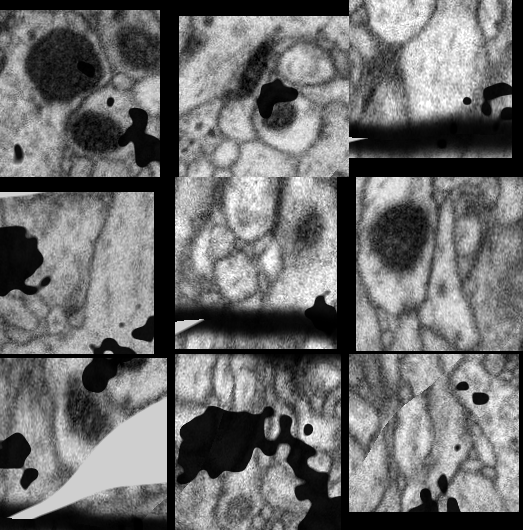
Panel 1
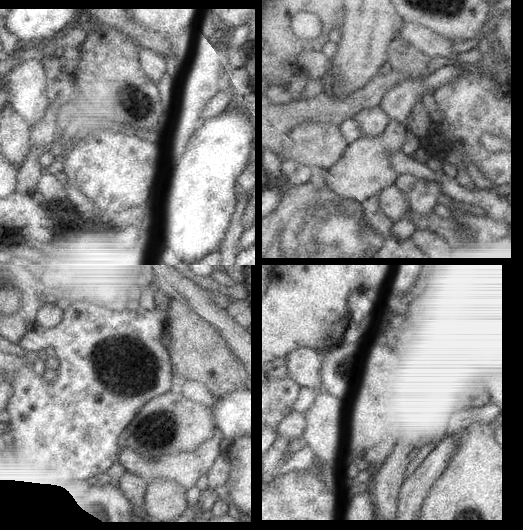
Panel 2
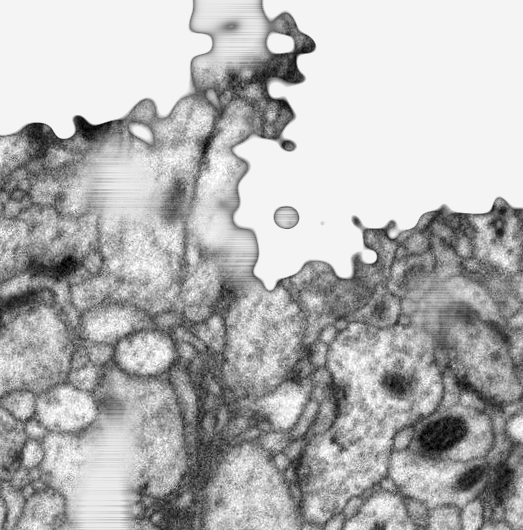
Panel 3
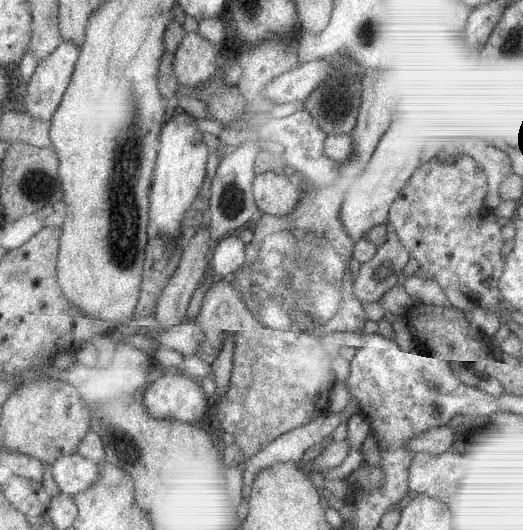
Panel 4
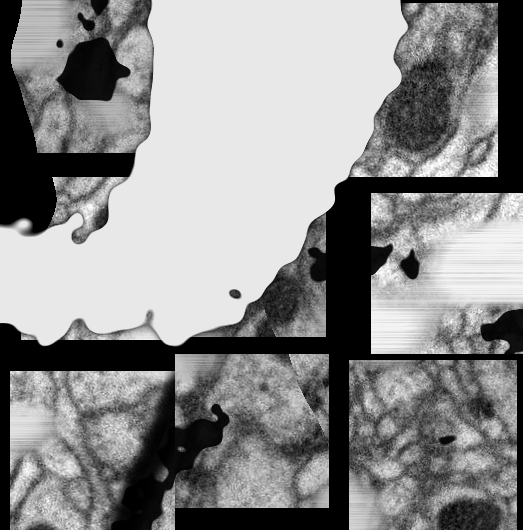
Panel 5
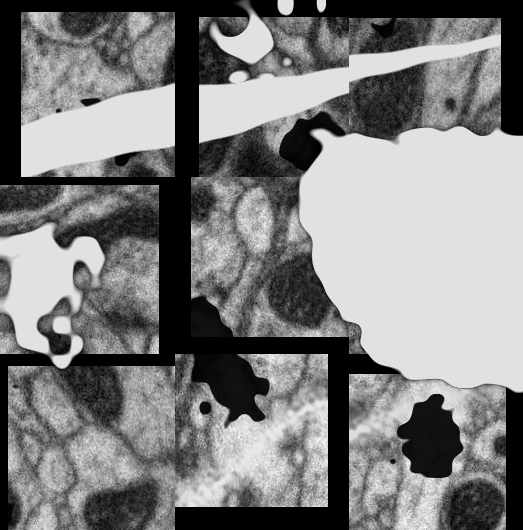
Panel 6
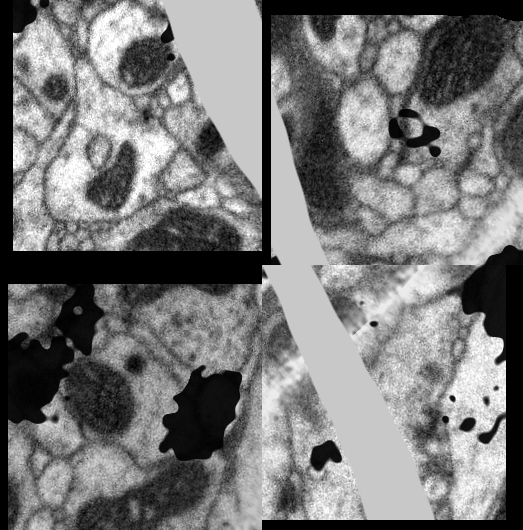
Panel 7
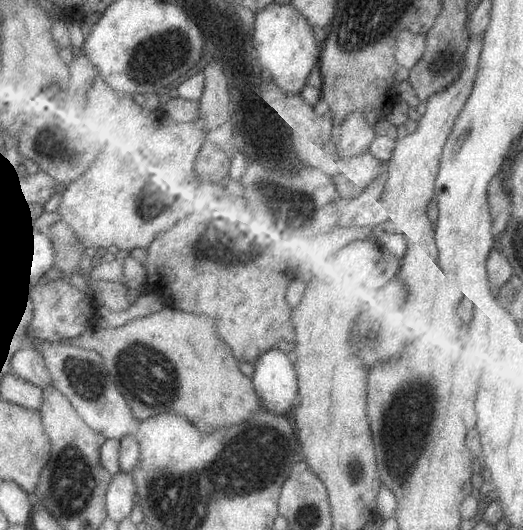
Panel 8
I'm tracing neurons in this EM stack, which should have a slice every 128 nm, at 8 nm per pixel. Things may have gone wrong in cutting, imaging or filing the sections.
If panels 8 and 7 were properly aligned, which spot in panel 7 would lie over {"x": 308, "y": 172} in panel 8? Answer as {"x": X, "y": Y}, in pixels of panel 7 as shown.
{"x": 340, "y": 198}

